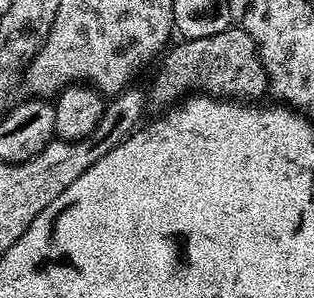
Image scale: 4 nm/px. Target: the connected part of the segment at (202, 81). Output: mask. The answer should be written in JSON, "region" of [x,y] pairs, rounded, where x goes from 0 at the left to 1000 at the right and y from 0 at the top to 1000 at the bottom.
{"region":[[[761,84],[656,128],[580,134],[525,181],[519,218],[475,312],[478,342],[548,349],[611,312],[643,312],[694,332],[818,332],[854,302],[854,258],[822,195],[818,151]]]}

